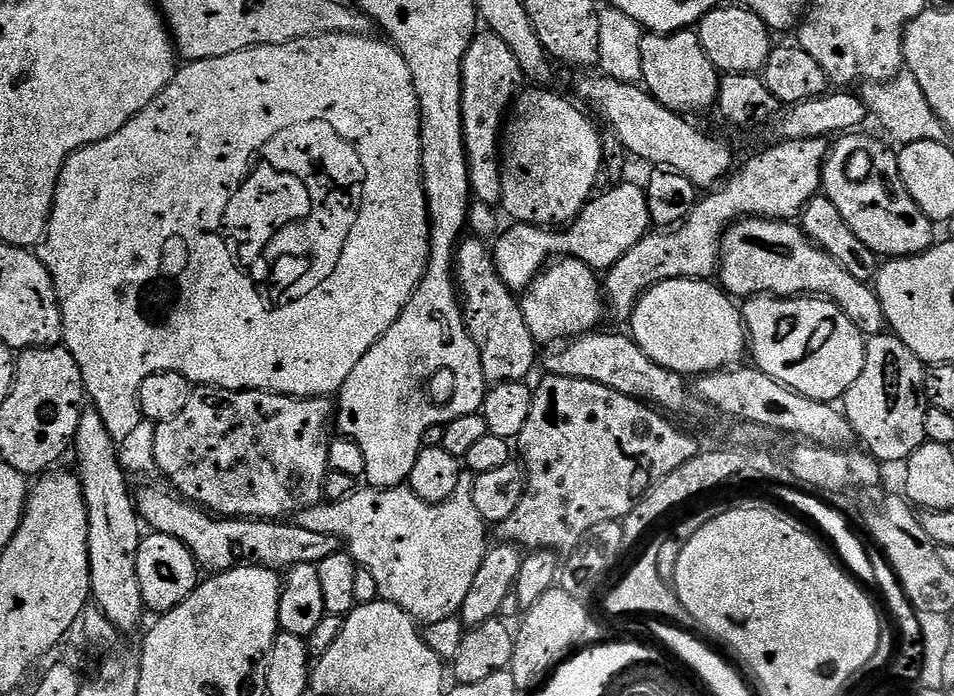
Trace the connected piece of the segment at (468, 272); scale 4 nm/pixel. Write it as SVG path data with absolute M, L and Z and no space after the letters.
M461 239L456 249L454 275L464 309L464 324L480 355L485 385L527 381L532 367L538 364L538 345L530 334L530 326L526 326L517 293L498 274L493 249L483 239Z

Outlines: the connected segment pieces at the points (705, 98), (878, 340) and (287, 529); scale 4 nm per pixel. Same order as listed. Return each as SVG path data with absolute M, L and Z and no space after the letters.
M695 31L648 32L642 38L642 84L648 93L671 112L692 114L713 107L718 98L721 73L706 54Z
M895 334L873 336L864 345L862 374L842 397L842 411L868 455L885 465L906 462L926 442L926 414L930 407L924 393L924 361Z
M167 483L148 484L139 493L135 493L136 510L140 514L141 521L149 524L152 532L161 532L167 536L178 538L196 557L197 565L205 568L205 573L215 574L229 572L230 569L246 564L256 564L260 568L274 568L277 570L291 570L298 564L322 563L330 554L341 551L342 545L336 536L330 534L318 534L314 530L306 530L294 522L279 520L253 520L251 518L221 518L207 510L203 510L193 504L191 500L185 500L177 494Z

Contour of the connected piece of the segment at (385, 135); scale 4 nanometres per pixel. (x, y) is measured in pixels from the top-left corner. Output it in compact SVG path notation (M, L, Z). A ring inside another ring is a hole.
M322 34L310 38L298 38L285 44L267 44L257 48L238 50L234 54L222 54L222 58L206 58L190 60L177 67L173 78L118 134L110 134L110 138L102 138L102 142L94 142L90 146L78 149L62 166L62 174L58 178L56 197L52 213L48 219L48 228L44 238L38 245L38 255L46 270L52 276L56 297L60 303L62 326L64 327L63 347L78 362L78 370L84 379L84 391L91 407L106 422L106 430L110 430L110 438L117 442L124 440L138 427L142 419L140 414L140 387L146 378L159 372L177 372L182 374L194 386L207 386L234 390L235 392L273 392L283 396L303 396L305 398L332 398L339 393L340 387L350 378L354 366L362 362L364 355L398 322L406 302L420 285L421 278L428 265L430 254L430 238L428 237L428 199L424 196L424 175L420 172L420 103L418 94L414 94L414 82L410 78L410 66L402 58L400 51L383 39L375 40L375 35L355 36L354 34Z

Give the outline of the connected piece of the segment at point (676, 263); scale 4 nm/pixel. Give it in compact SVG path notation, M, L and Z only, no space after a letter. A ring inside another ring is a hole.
M810 137L805 140L781 139L781 144L752 156L748 164L735 169L719 185L718 190L707 193L705 198L697 199L688 217L675 230L656 230L641 238L628 253L623 254L618 262L609 268L602 280L602 291L606 301L606 312L616 320L631 321L632 311L648 289L667 280L707 280L711 281L717 275L721 265L721 239L727 229L737 221L745 218L759 218L762 220L795 221L821 191L824 182L824 160L830 151L827 139Z

